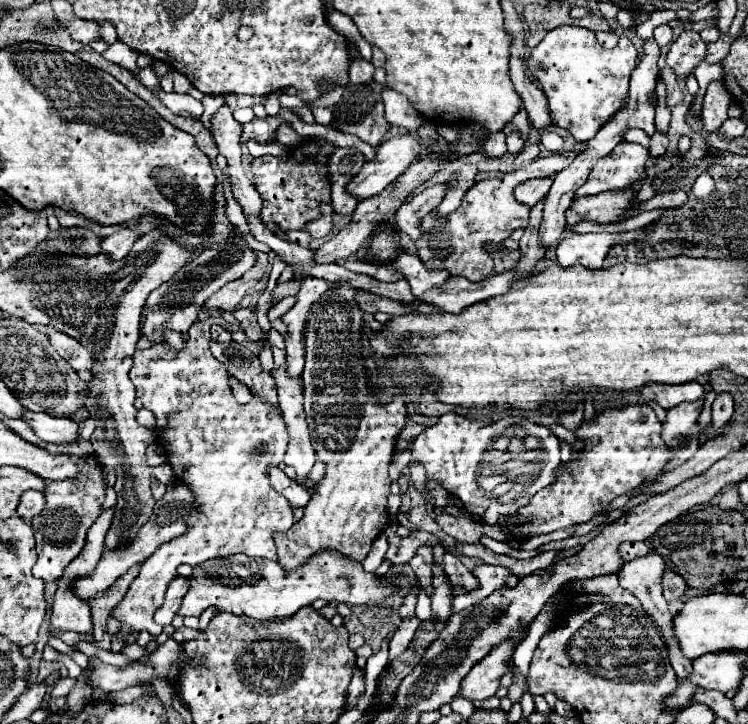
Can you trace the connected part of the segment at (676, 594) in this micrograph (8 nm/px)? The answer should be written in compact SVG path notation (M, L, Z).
M664 572L660 582L662 582L662 588L664 588L664 598L668 602L670 600L678 600L684 594L684 590L688 588L684 584L684 580L680 580L680 576L676 576L676 572Z

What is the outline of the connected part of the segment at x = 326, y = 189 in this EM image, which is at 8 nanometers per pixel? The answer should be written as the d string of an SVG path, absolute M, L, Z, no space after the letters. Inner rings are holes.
M312 138L300 142L296 148L288 152L288 156L276 158L276 156L262 156L262 158L252 158L252 174L254 174L254 188L258 190L262 198L262 208L260 208L260 222L270 230L270 232L290 232L290 230L304 230L304 226L312 220L318 220L322 216L320 206L330 204L330 178L328 178L328 160L334 152L334 144L326 142L324 138Z

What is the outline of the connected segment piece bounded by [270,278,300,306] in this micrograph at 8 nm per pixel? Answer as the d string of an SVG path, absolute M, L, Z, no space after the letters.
M296 278L296 280L292 280L292 282L280 282L274 290L272 290L272 300L270 300L270 306L274 306L276 302L280 302L282 298L286 298L286 296L294 296L296 292L298 292L298 288L300 288L300 284L298 284L300 280Z

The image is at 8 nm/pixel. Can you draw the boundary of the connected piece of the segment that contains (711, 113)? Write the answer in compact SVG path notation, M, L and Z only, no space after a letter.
M712 82L706 90L704 96L704 110L702 110L702 124L704 124L704 132L716 132L722 122L728 118L728 108L730 108L732 100L728 96L728 92L724 90L724 84L720 82Z

